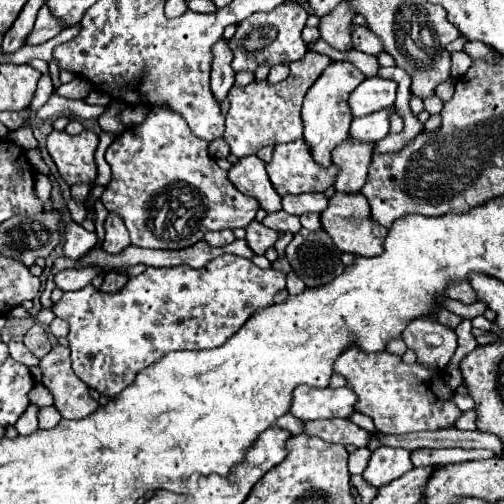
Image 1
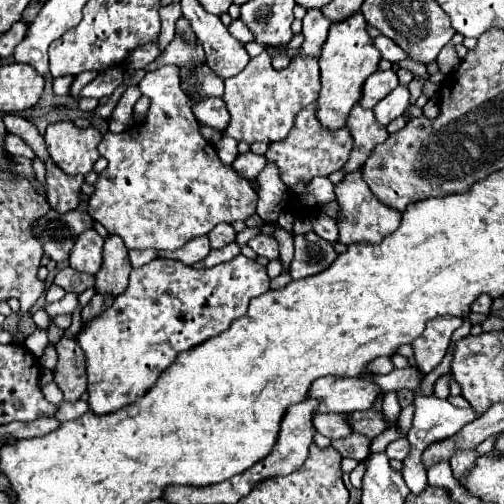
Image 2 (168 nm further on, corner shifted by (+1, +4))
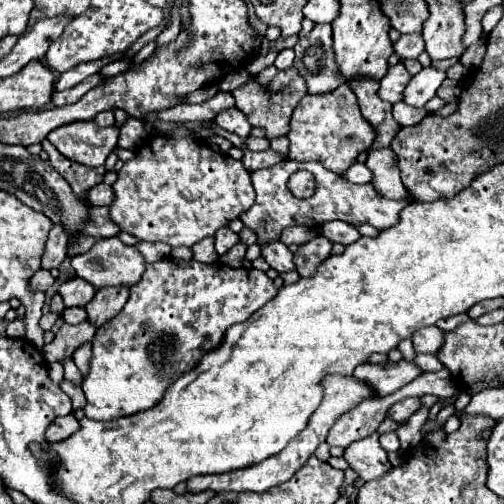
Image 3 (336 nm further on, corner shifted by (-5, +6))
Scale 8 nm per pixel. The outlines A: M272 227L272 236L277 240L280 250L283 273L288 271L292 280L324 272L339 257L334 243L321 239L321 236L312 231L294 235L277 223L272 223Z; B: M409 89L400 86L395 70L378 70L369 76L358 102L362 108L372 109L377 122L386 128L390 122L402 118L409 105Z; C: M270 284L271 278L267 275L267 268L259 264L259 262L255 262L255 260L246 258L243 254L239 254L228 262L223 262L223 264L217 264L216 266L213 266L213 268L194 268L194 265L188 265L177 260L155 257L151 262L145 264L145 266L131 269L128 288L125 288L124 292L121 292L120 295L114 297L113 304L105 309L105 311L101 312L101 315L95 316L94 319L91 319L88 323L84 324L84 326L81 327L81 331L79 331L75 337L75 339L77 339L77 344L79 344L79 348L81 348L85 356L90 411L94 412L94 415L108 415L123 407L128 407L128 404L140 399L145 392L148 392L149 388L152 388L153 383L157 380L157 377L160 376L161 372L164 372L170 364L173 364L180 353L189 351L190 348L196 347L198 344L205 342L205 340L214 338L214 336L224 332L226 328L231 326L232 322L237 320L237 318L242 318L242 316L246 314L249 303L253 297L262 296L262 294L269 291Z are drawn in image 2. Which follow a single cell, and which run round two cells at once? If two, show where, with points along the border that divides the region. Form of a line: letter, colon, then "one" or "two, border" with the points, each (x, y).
A: two, border (294, 235), (293, 255), (288, 271)
B: two, border (398, 85), (384, 96), (372, 109)
C: one

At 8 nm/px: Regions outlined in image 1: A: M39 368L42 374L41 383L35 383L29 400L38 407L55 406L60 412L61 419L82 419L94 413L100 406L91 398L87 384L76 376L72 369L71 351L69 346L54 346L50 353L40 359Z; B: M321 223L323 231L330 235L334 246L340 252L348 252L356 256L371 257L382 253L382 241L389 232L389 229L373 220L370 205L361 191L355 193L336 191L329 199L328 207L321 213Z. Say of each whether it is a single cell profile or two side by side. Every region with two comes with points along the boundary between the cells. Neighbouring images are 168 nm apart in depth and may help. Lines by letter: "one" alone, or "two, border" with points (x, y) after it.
A: two, border (40, 383), (51, 394), (53, 405)
B: one

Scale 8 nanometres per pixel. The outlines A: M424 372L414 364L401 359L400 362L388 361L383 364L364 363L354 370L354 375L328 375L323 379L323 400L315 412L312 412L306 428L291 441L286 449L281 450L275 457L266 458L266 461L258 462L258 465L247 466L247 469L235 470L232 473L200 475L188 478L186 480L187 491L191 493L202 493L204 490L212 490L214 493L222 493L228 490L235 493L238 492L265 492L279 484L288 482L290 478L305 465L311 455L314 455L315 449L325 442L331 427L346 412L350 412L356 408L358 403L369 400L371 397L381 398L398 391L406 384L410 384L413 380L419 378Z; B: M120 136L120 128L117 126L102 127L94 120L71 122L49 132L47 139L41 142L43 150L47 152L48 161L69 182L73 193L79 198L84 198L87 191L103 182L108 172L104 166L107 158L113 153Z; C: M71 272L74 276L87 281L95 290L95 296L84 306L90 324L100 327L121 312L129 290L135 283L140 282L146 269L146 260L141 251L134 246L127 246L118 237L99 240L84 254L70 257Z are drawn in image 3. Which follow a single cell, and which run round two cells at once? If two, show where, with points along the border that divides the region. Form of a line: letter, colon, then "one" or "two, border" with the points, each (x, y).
A: two, border (353, 375), (362, 379), (374, 391), (374, 396)
B: two, border (45, 139), (72, 161), (91, 167), (103, 165)
C: two, border (129, 289), (126, 286), (106, 286), (95, 291)

